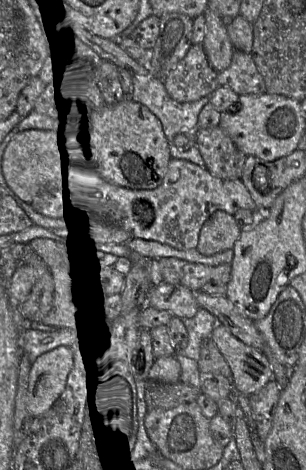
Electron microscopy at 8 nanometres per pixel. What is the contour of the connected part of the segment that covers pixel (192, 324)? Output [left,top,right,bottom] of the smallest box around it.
[176,307,218,361]

